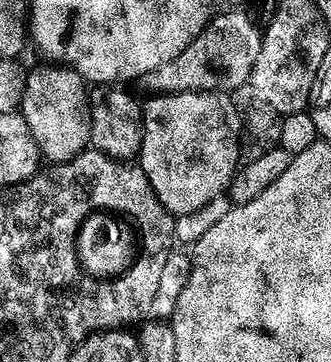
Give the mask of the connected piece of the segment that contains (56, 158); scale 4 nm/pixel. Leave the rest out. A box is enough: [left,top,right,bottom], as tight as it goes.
[19,63,91,163]

